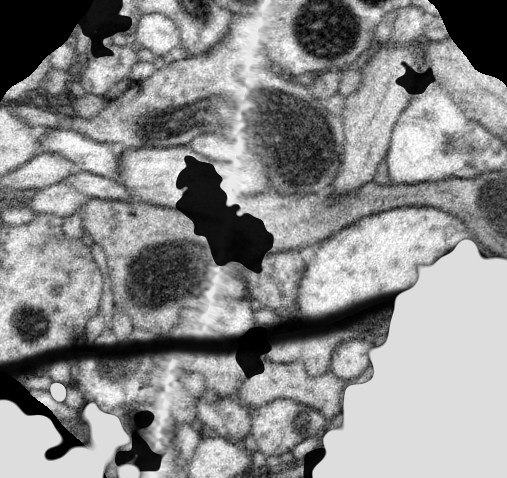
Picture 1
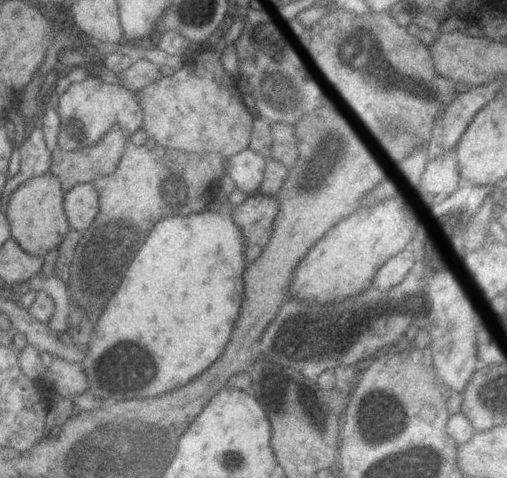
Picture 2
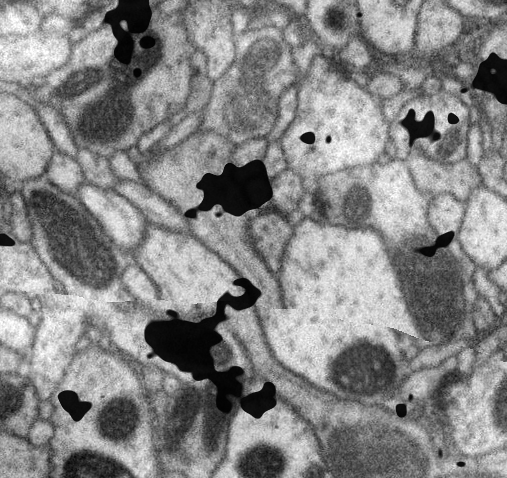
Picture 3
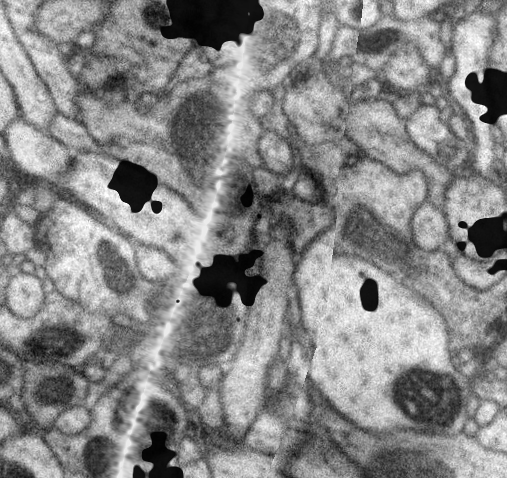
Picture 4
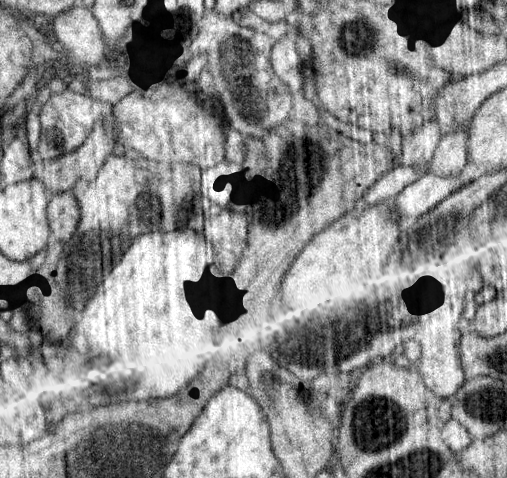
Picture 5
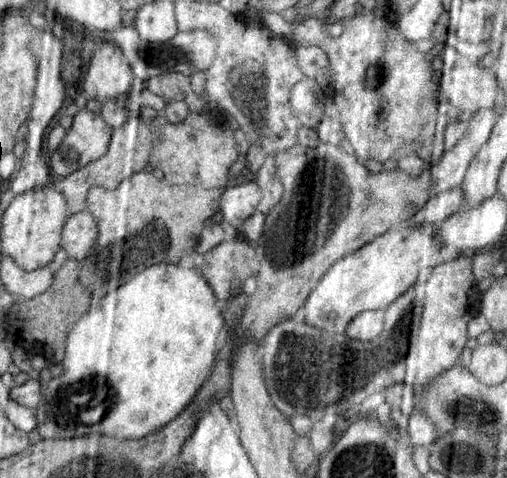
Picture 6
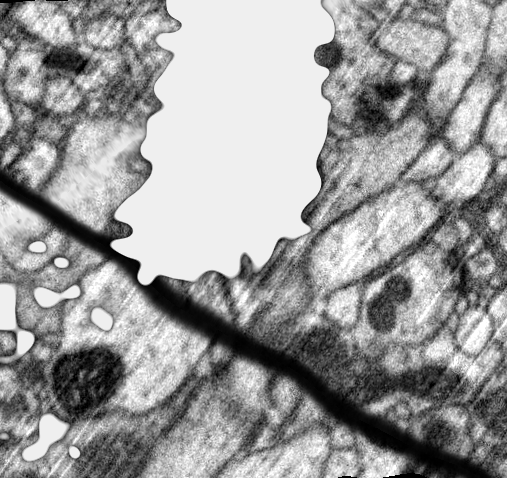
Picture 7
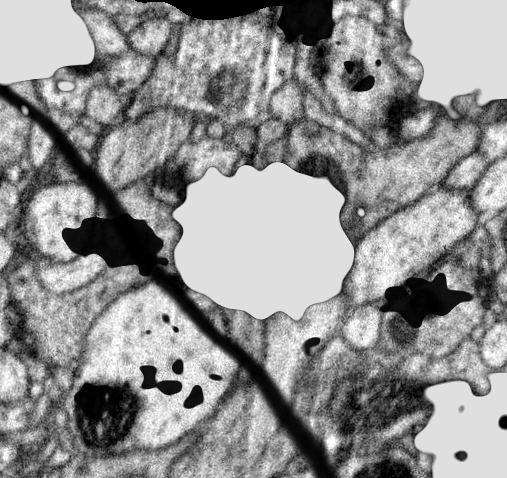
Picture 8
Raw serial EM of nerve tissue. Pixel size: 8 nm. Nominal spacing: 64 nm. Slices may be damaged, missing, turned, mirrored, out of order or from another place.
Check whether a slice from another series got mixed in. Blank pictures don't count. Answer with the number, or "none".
none

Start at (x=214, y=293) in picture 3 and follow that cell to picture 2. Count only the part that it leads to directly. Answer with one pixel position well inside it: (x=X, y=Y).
(x=342, y=266)

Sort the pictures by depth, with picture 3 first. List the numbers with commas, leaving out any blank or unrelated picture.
3, 2, 5, 1, 6, 4, 7, 8

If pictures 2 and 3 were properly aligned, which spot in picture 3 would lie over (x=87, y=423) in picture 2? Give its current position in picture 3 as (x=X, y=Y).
(x=410, y=425)

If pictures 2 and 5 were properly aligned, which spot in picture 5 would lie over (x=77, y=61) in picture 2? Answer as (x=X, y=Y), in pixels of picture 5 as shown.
(x=58, y=73)

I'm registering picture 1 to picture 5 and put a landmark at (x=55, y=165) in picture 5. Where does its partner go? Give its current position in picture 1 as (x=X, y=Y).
(x=318, y=399)

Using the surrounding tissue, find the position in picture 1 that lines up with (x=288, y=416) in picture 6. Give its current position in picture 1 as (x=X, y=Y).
(x=342, y=125)

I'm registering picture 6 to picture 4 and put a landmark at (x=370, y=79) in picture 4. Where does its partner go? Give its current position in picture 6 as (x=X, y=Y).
(x=146, y=90)

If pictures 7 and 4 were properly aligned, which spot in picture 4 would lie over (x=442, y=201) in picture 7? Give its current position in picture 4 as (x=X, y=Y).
(x=53, y=164)

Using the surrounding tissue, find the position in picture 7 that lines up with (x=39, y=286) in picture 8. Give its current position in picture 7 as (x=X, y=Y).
(x=6, y=263)

